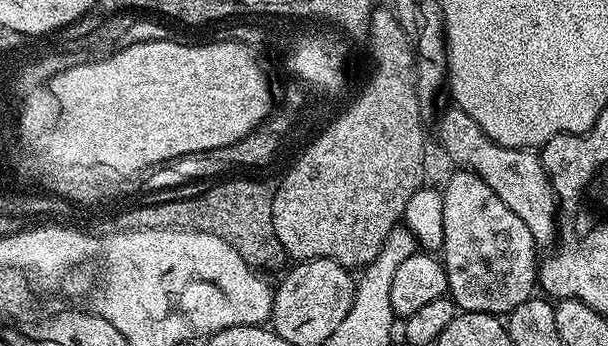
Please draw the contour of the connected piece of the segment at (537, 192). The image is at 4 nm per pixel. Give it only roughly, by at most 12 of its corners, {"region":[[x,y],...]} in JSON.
{"region":[[460,107],[439,119],[456,168],[477,173],[543,245],[557,200],[534,150],[495,143]]}

